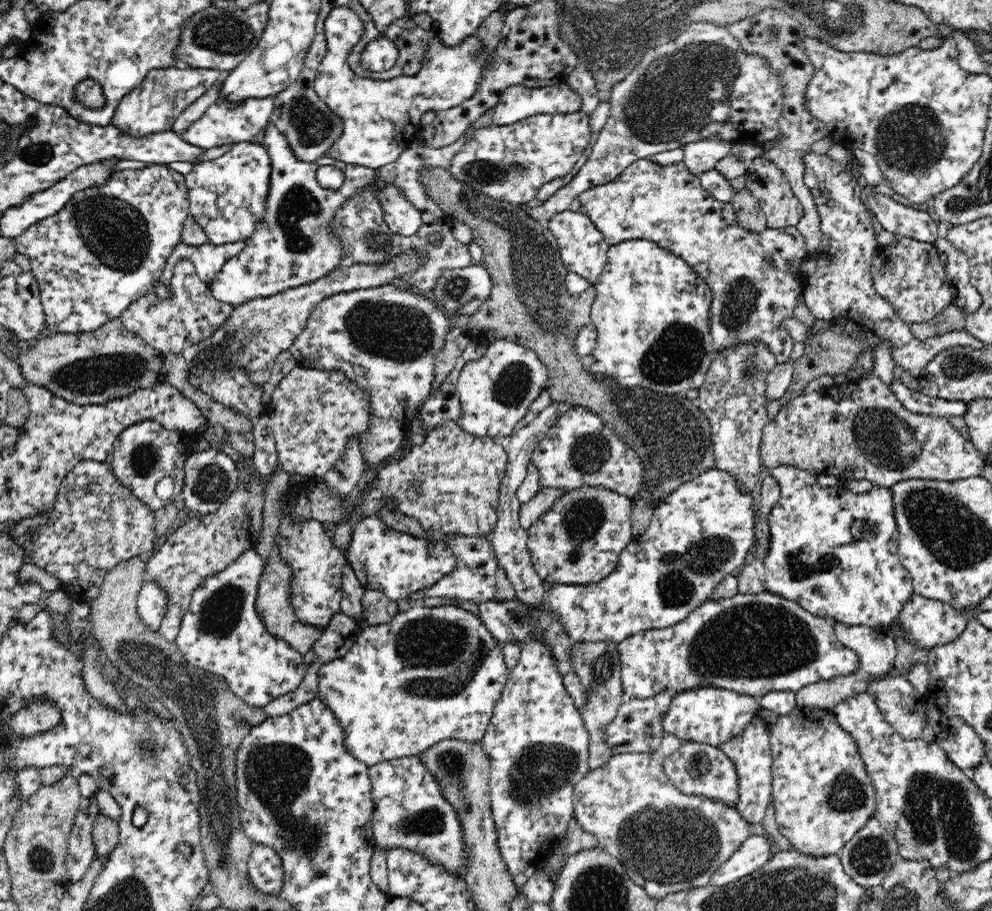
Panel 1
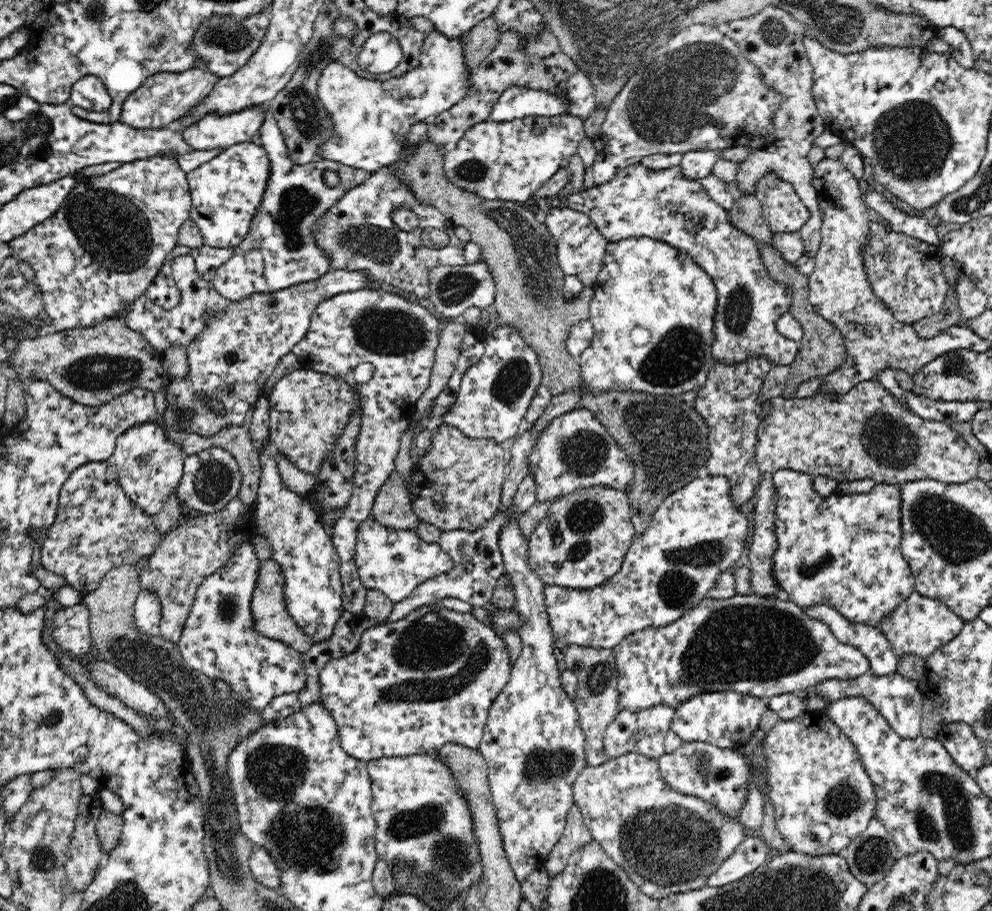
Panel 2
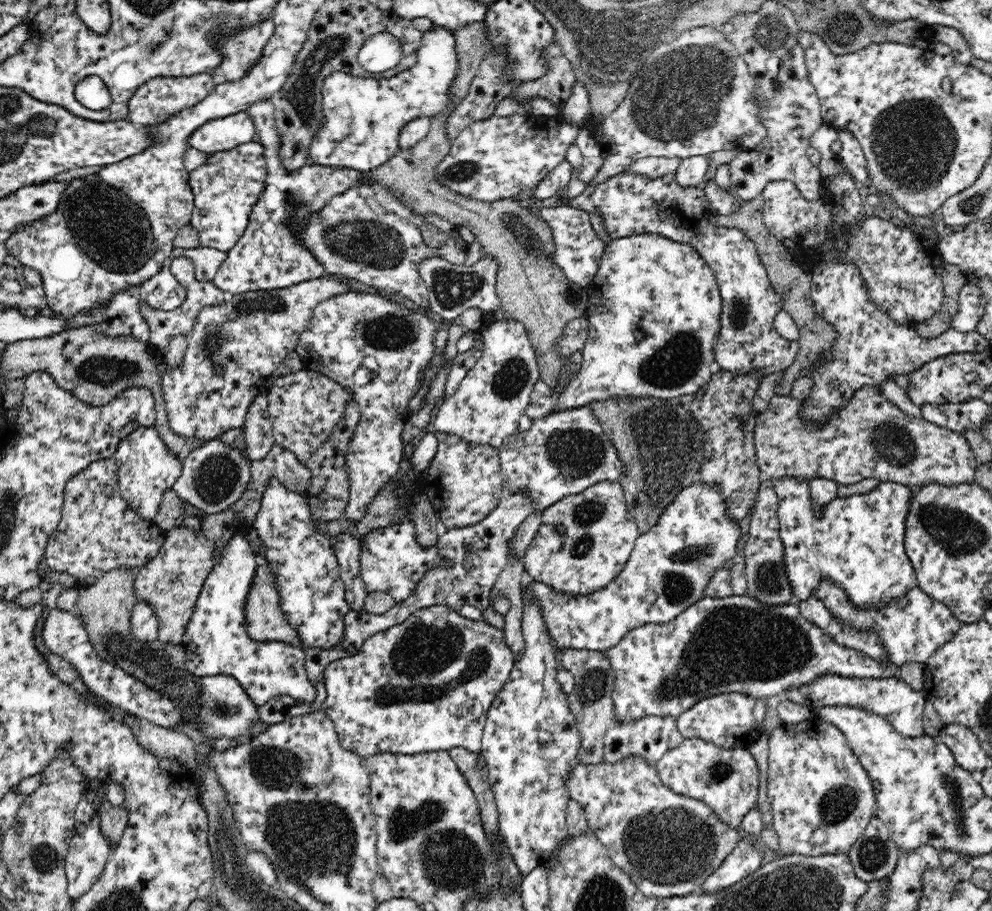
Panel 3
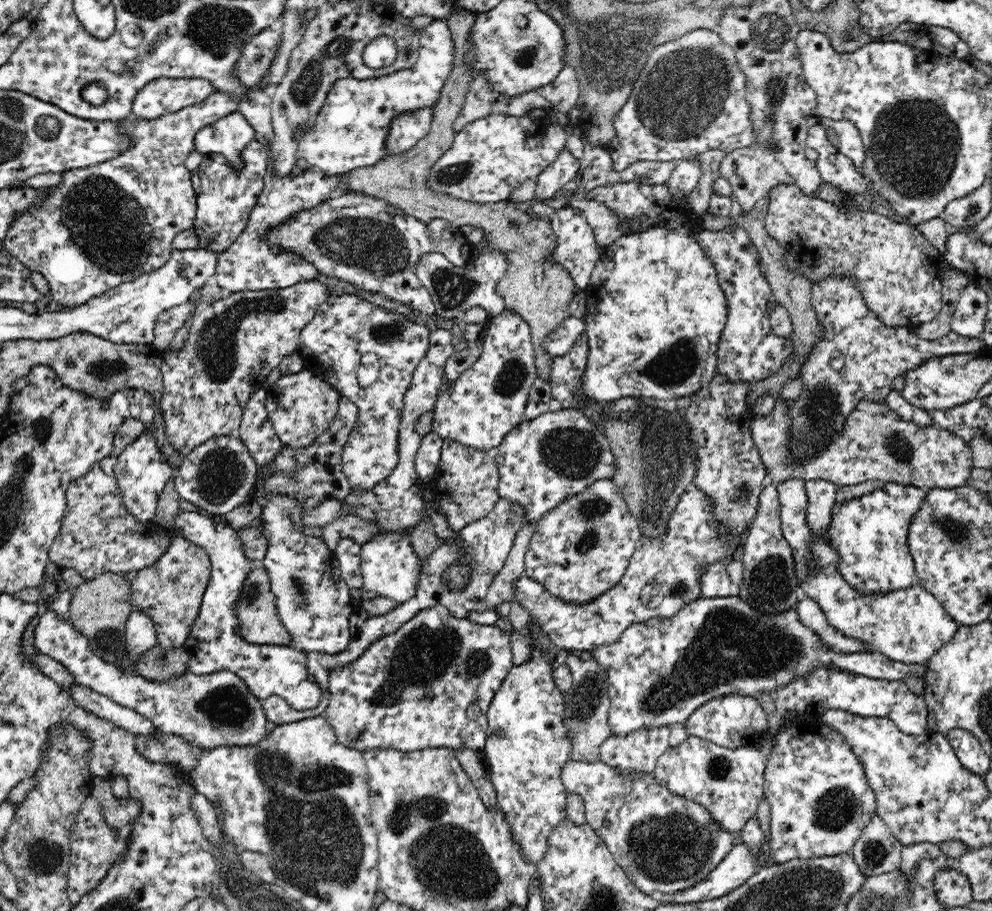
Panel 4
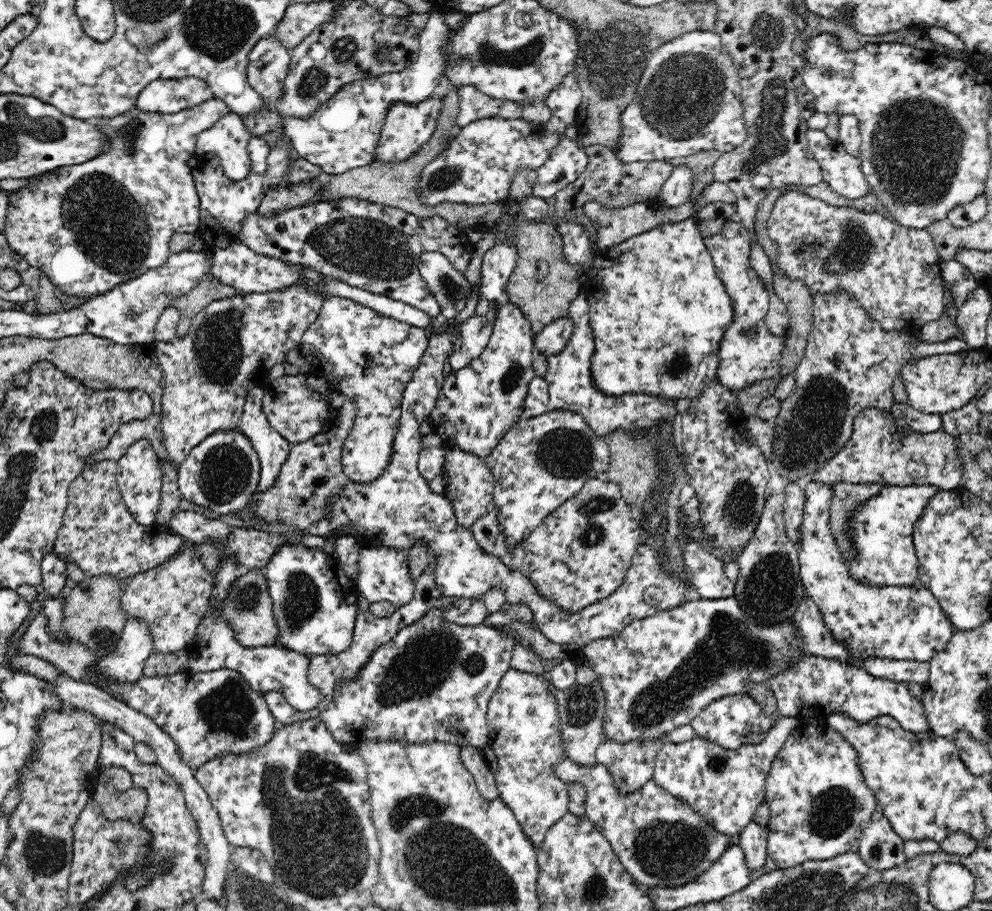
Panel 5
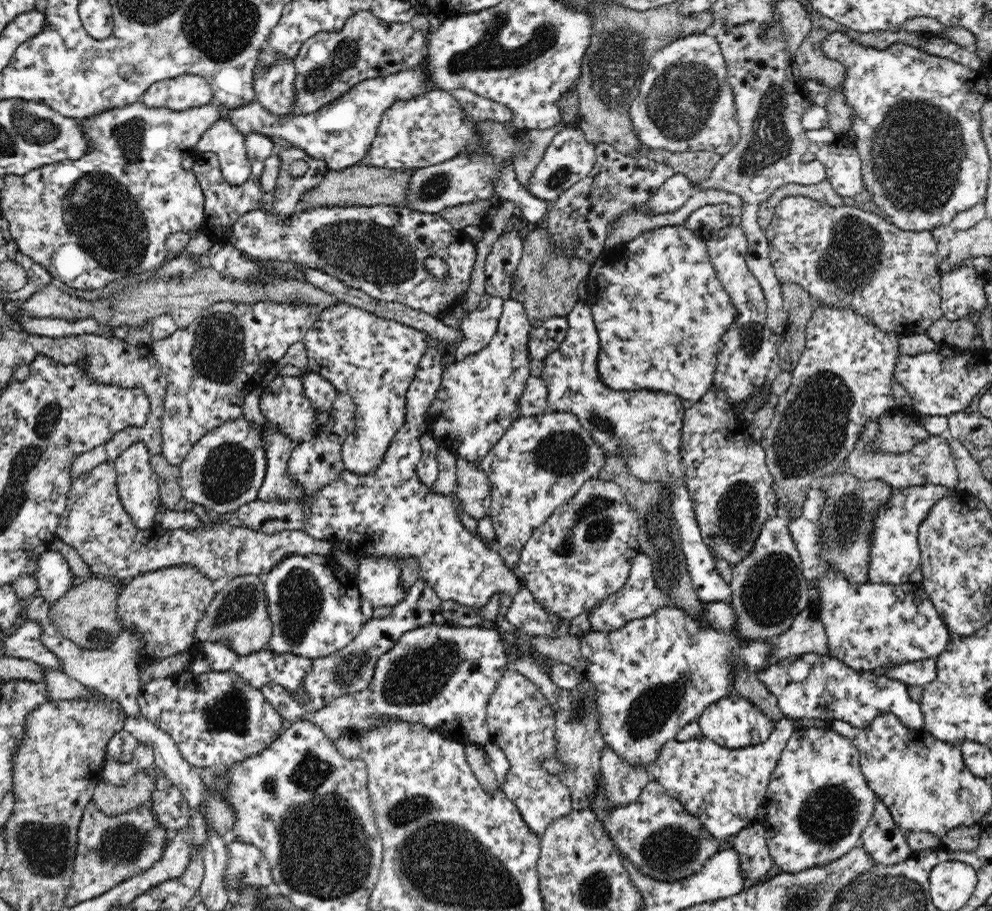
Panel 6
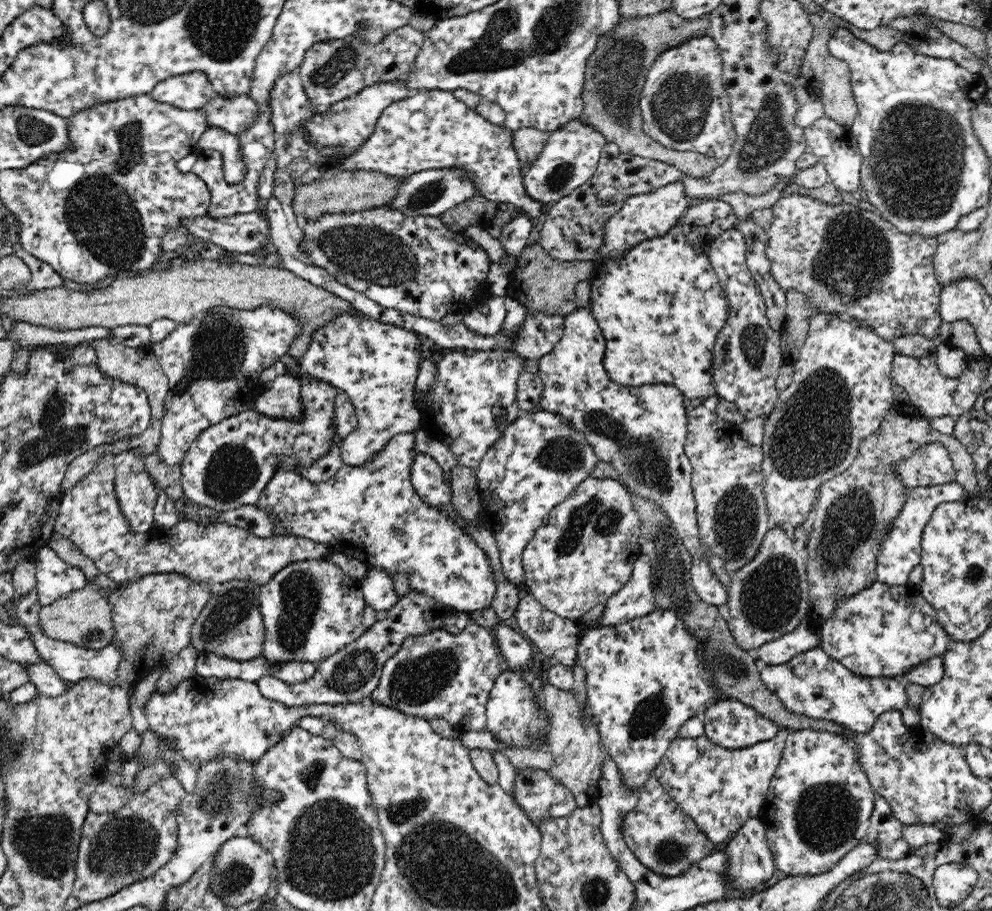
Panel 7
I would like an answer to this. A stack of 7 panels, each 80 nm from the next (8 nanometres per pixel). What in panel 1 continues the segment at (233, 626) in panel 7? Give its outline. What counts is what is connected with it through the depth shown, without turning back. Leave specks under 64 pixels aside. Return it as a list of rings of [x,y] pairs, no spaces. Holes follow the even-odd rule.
[[[270,554],[265,559],[264,572],[262,573],[256,597],[256,610],[262,617],[268,632],[285,640],[300,655],[304,656],[312,645],[320,638],[322,627],[315,624],[304,624],[297,619],[291,603],[293,570],[277,554]]]

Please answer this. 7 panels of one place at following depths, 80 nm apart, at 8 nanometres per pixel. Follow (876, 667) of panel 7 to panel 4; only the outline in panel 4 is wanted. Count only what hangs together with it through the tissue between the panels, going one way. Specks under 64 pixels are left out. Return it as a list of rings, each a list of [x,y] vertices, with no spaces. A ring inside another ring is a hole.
[[[809,480],[805,484],[807,492],[808,526],[822,536],[830,524],[832,506],[837,502],[838,486],[829,480]],[[824,537],[813,540],[811,554],[817,558],[819,571],[800,586],[803,596],[813,598],[823,610],[827,621],[844,636],[859,638],[869,644],[871,652],[884,654],[889,660],[902,664],[923,665],[956,634],[959,623],[922,585],[884,594],[864,595],[852,589],[836,571],[838,553]]]

